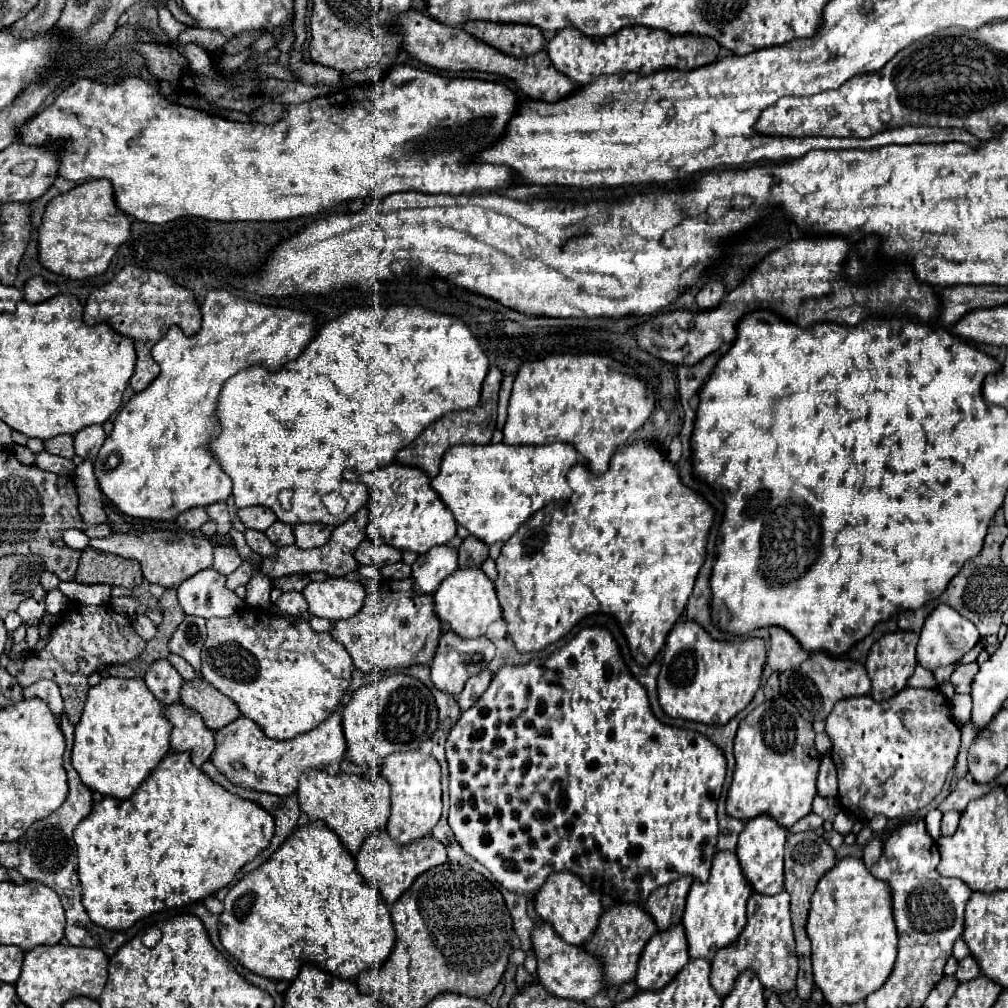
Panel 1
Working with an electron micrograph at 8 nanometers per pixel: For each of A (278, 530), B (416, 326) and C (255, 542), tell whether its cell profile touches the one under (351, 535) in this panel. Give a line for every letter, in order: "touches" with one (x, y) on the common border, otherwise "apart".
A: touches (285, 545)
B: touches (350, 515)
C: touches (273, 556)

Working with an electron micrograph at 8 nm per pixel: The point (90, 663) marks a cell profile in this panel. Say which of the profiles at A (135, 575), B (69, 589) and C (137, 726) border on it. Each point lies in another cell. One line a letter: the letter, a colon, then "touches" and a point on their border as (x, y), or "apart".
A: apart
B: touches (92, 604)
C: touches (83, 706)

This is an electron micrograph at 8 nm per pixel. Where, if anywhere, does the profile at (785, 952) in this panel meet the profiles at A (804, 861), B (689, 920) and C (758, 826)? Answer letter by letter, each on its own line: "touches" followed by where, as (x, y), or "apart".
A: touches (793, 935)
B: touches (739, 934)
C: touches (768, 894)

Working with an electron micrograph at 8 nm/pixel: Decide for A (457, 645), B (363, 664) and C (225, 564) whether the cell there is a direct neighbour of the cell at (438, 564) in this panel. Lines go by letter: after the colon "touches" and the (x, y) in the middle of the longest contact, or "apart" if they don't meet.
A: apart
B: touches (419, 594)
C: apart

